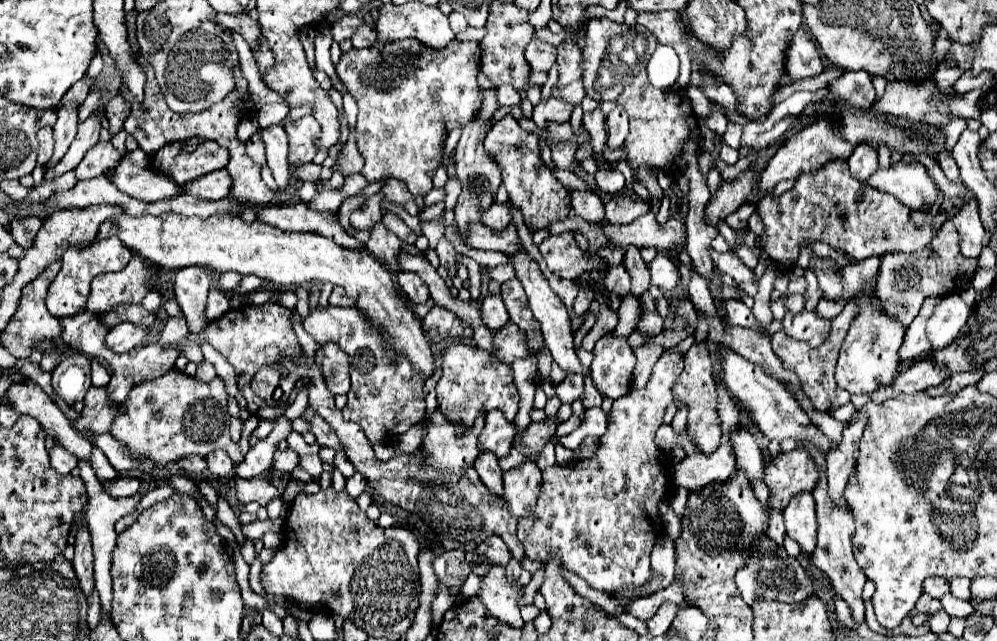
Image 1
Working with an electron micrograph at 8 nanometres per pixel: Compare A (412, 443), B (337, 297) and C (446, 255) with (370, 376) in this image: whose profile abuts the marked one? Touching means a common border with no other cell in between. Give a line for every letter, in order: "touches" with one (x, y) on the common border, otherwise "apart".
A: touches (409, 427)
B: touches (340, 306)
C: apart

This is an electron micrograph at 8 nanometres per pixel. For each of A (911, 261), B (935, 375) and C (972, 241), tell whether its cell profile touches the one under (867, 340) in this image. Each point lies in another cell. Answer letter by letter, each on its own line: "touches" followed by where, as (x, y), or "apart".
A: touches (885, 307)
B: touches (877, 387)
C: apart

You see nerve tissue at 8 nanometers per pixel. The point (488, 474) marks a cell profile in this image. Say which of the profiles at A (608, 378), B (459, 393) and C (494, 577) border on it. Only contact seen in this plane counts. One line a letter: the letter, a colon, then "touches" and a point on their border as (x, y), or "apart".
A: apart
B: apart
C: apart

